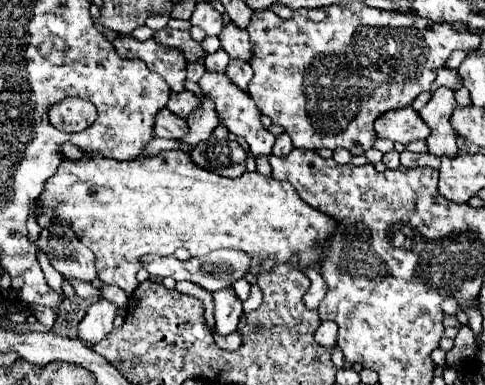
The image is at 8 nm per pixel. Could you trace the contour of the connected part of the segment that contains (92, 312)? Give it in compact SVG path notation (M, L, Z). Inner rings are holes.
M108 300L94 302L78 324L78 338L92 344L98 344L100 340L104 340L114 328L112 322L116 318L116 312L118 308Z

